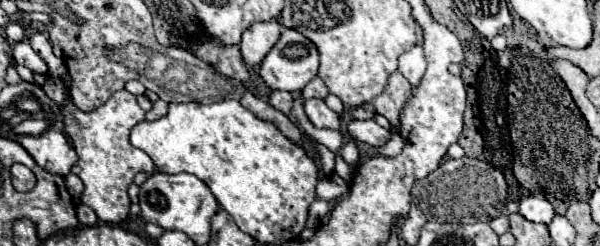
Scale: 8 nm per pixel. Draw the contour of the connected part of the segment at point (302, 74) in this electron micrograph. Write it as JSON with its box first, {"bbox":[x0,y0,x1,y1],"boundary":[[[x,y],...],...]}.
{"bbox":[260,29,318,93],"boundary":[[[284,29],[278,43],[272,47],[272,51],[266,55],[266,59],[260,65],[260,77],[270,89],[280,89],[288,93],[300,93],[310,79],[318,75],[318,49],[316,45],[302,37],[296,29]]]}

